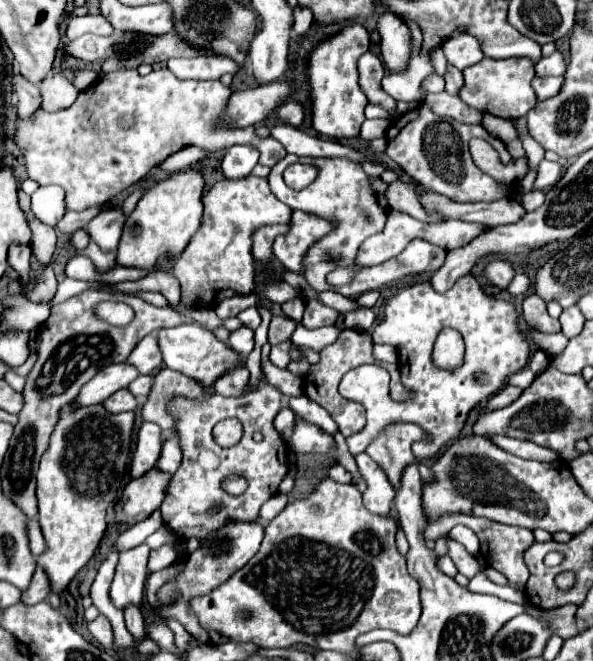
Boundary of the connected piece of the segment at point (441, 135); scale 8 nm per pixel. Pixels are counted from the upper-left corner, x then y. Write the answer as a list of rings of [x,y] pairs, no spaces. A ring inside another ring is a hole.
[[[419,105],[413,111],[407,111],[405,115],[397,117],[393,123],[395,125],[391,125],[387,131],[387,151],[385,153],[425,189],[441,193],[459,203],[495,201],[495,199],[505,199],[513,193],[509,185],[501,185],[493,181],[471,159],[469,139],[483,137],[487,143],[491,143],[497,149],[503,161],[511,161],[511,155],[505,149],[505,143],[489,135],[481,125],[465,125],[465,123],[459,125],[459,121],[441,119],[435,113],[431,113],[425,105]]]

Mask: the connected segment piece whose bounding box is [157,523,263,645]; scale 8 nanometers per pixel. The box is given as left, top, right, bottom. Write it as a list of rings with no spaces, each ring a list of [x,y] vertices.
[[[229,523],[225,529],[215,531],[211,537],[203,539],[205,549],[199,549],[195,553],[191,553],[191,557],[187,559],[187,565],[183,567],[183,571],[167,581],[159,591],[157,591],[157,615],[165,621],[165,619],[177,619],[195,639],[199,645],[207,645],[209,643],[209,633],[201,627],[199,619],[195,613],[191,613],[191,599],[199,597],[199,595],[207,595],[213,589],[217,589],[225,579],[229,579],[235,571],[239,571],[257,551],[259,545],[263,541],[263,525],[261,523]]]

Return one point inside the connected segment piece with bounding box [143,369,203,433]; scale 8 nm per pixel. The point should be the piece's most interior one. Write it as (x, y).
(168, 384)

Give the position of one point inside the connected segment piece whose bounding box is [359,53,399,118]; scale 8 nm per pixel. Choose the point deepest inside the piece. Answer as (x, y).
(371, 70)

